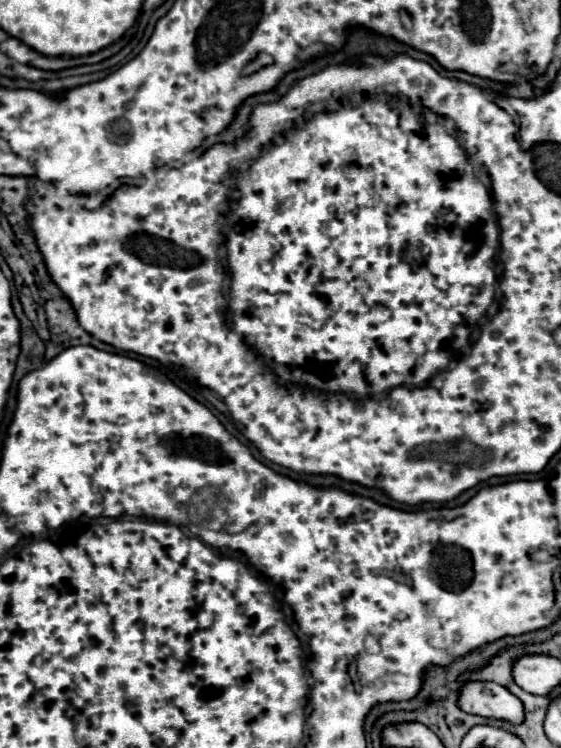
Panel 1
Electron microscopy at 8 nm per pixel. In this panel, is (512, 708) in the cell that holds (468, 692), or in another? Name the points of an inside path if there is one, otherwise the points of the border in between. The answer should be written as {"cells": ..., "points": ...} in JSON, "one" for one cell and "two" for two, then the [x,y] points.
{"cells":"one","points":[[490,701]]}

